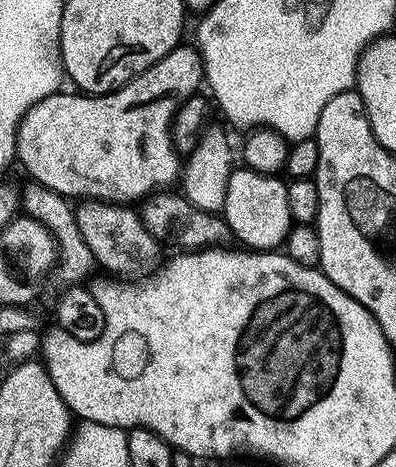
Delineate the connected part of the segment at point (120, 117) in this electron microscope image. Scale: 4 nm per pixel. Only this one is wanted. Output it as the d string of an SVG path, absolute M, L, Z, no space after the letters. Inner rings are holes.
M181 43L170 50L158 62L154 62L152 66L140 73L132 81L119 87L114 92L104 95L87 95L78 91L71 91L72 93L64 93L65 91L57 91L50 94L46 98L42 98L34 106L33 112L22 119L21 125L18 128L16 136L16 154L19 164L22 163L26 169L28 176L33 182L37 182L56 193L63 195L70 199L87 199L94 198L108 202L115 202L117 204L134 203L134 200L143 200L146 196L154 193L157 189L167 188L173 180L177 180L179 176L182 163L179 152L173 144L173 139L170 136L170 129L173 124L174 115L178 111L179 105L186 99L189 99L203 86L205 80L205 67L202 63L202 54L197 46L188 43Z

